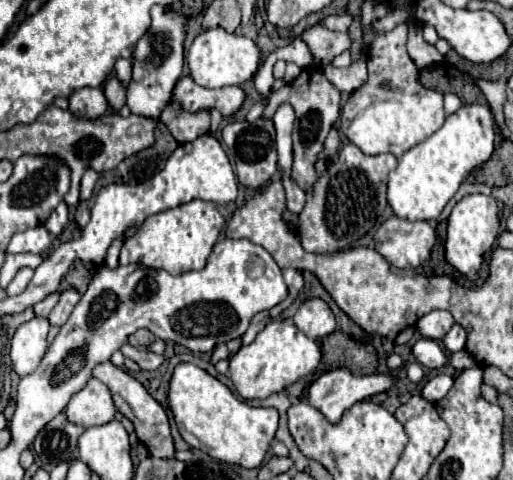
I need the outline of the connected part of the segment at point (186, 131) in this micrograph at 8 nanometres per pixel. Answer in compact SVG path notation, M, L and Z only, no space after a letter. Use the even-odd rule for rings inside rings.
M170 103L162 111L160 121L170 129L170 133L174 135L174 139L178 143L188 143L188 141L208 133L210 113L206 109L198 111L198 113L188 113L188 111L182 111L176 103Z

